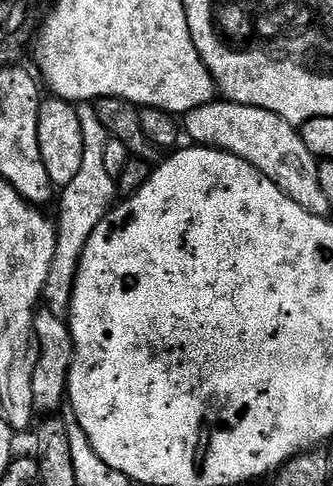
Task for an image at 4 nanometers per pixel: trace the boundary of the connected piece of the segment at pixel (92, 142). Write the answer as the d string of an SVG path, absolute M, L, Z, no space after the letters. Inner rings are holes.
M85 102L77 108L79 122L83 126L83 166L79 166L79 174L71 178L71 182L66 188L60 189L61 209L55 215L57 226L57 245L55 246L55 258L51 262L51 270L47 274L45 283L45 294L43 297L44 307L55 318L65 320L69 315L71 298L73 297L73 287L75 278L79 270L79 262L95 226L103 222L103 218L109 213L110 208L114 207L115 199L118 195L117 181L111 174L107 174L105 157L107 142L110 134L99 122L99 114L92 103Z

